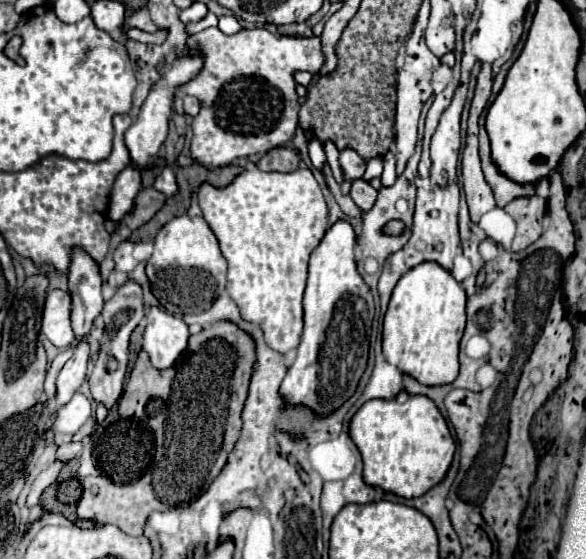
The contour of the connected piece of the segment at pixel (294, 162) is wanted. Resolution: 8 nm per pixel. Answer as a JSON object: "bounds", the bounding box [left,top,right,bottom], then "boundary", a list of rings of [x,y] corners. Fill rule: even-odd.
{"bounds":[257,148,299,172],"boundary":[[[273,148],[257,162],[257,166],[265,172],[293,172],[299,166],[299,154],[293,148]]]}

